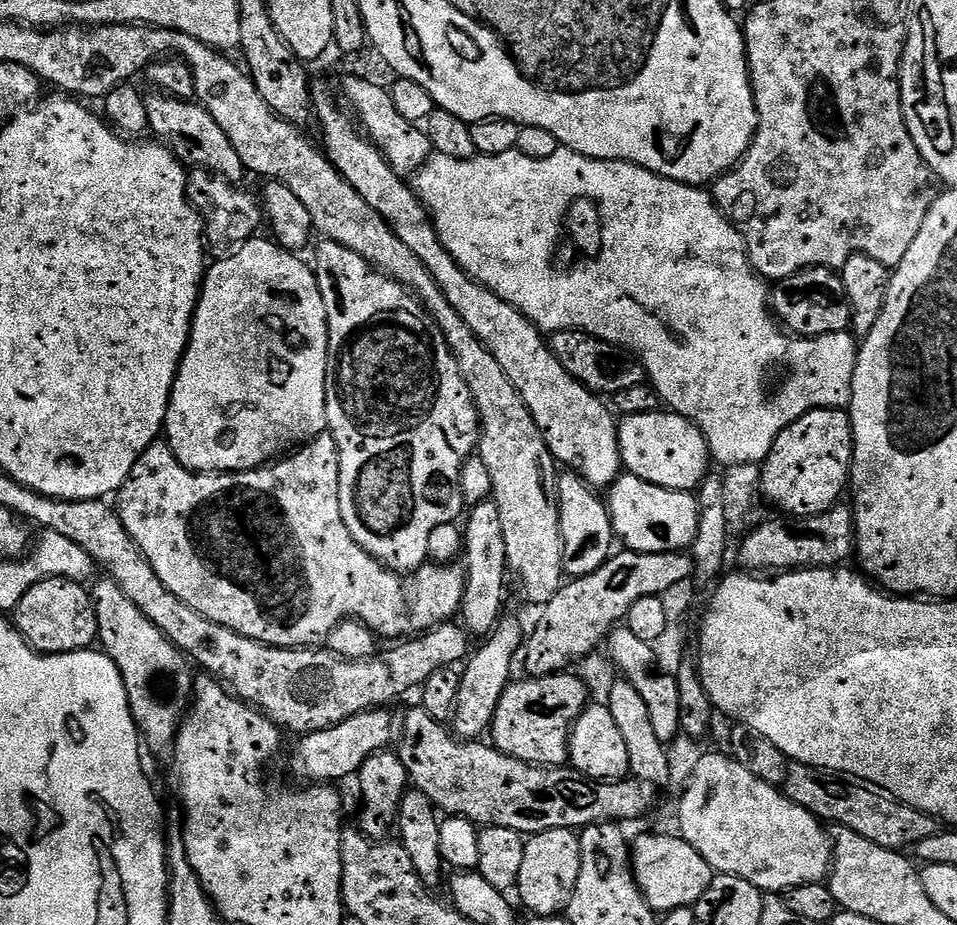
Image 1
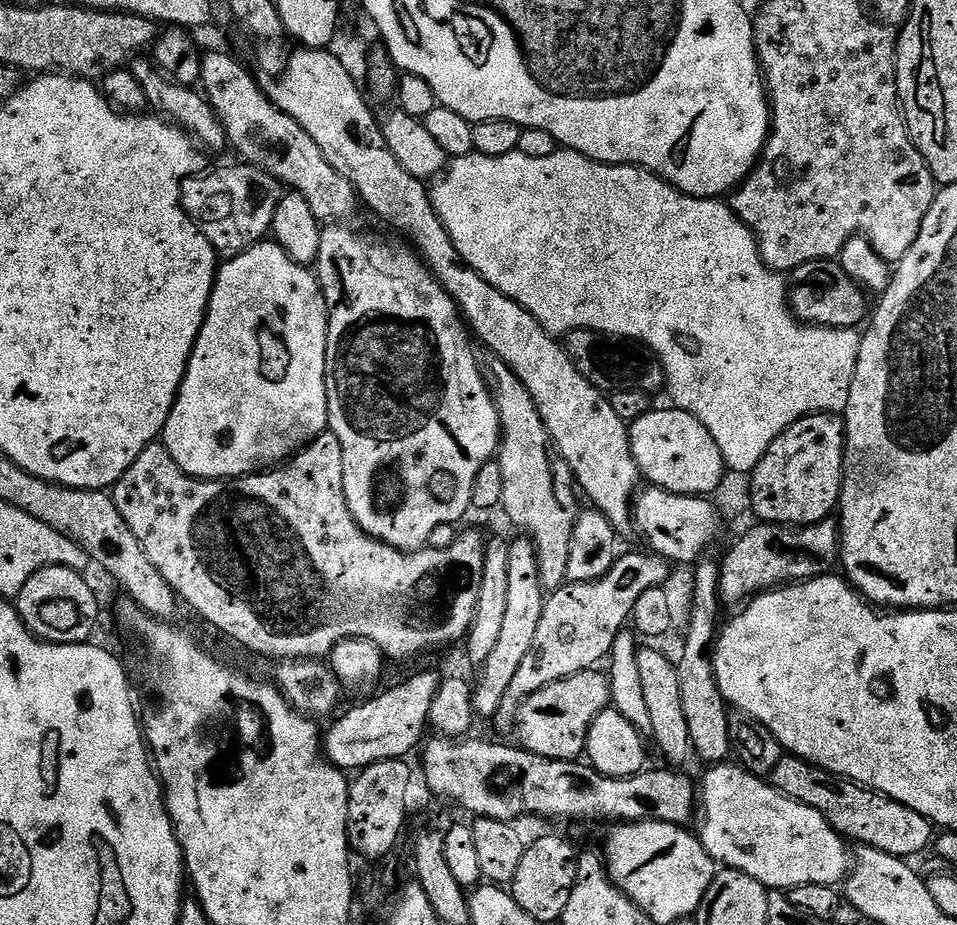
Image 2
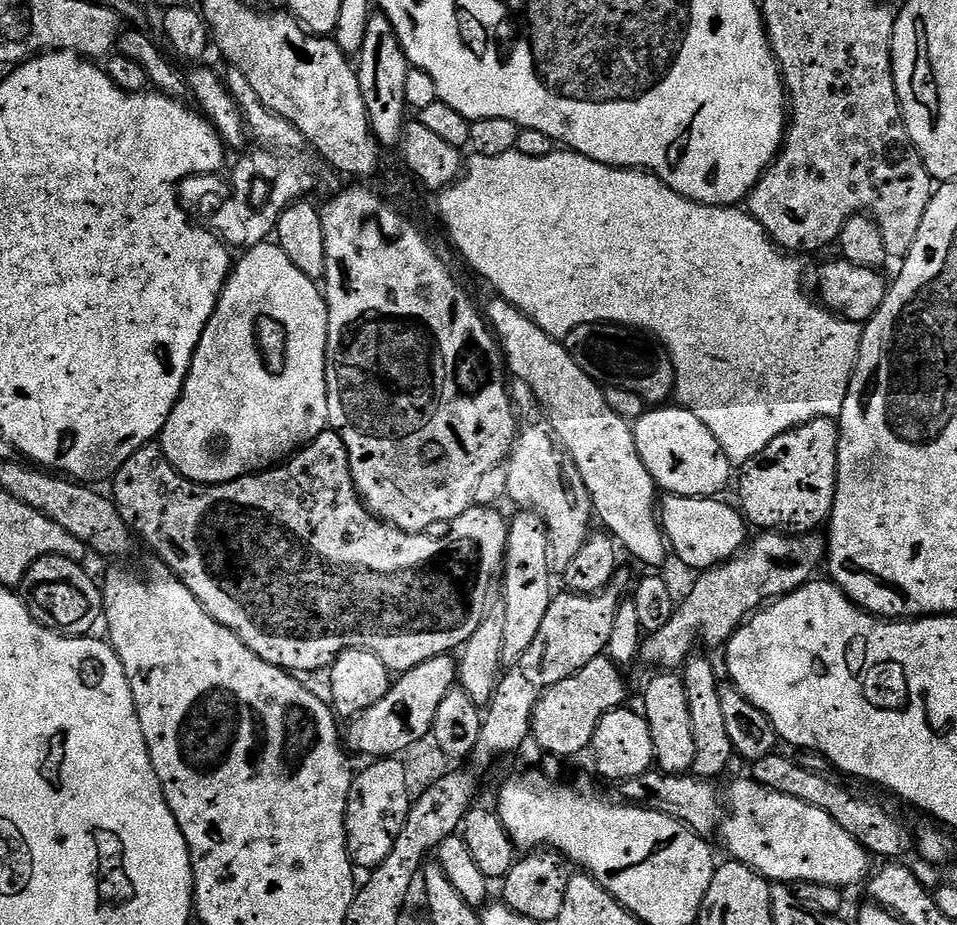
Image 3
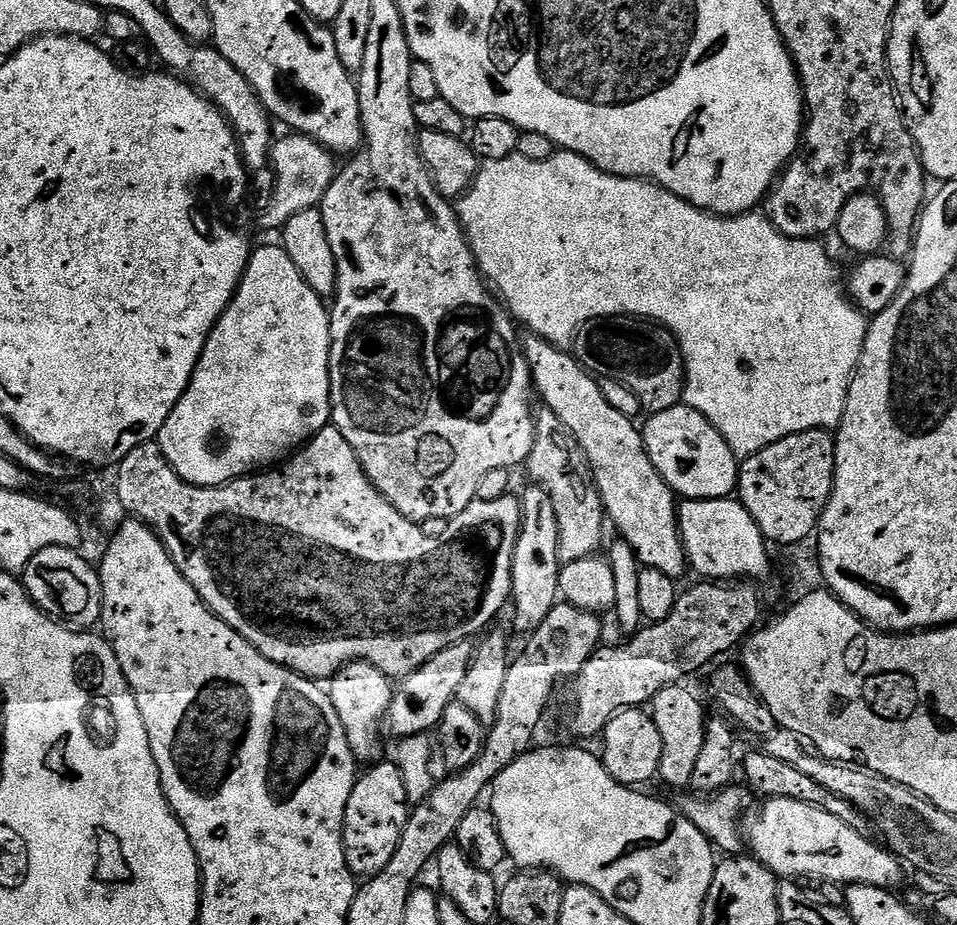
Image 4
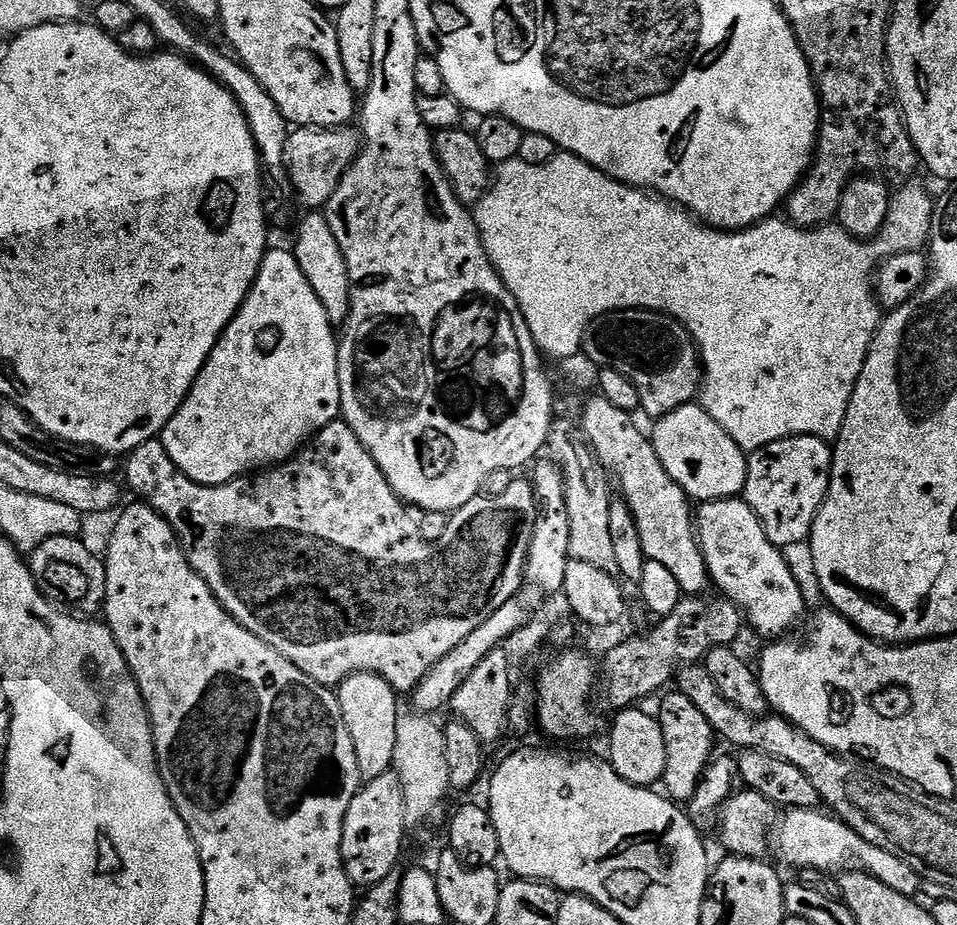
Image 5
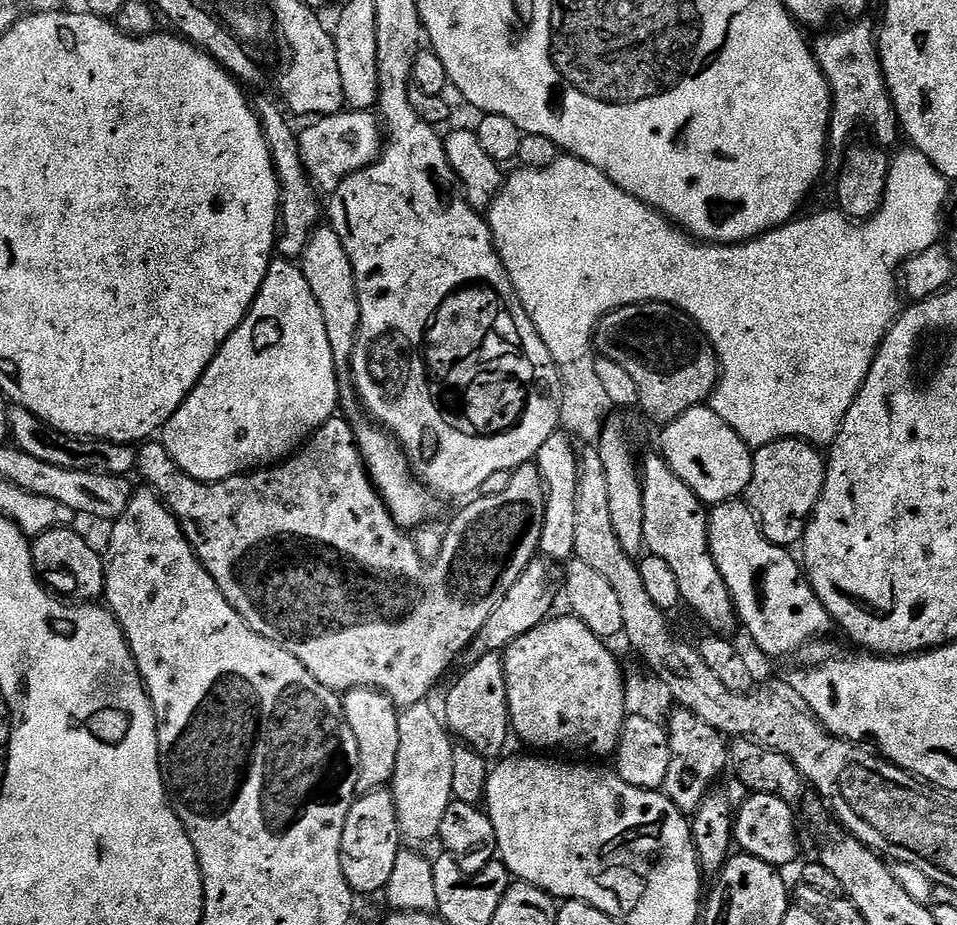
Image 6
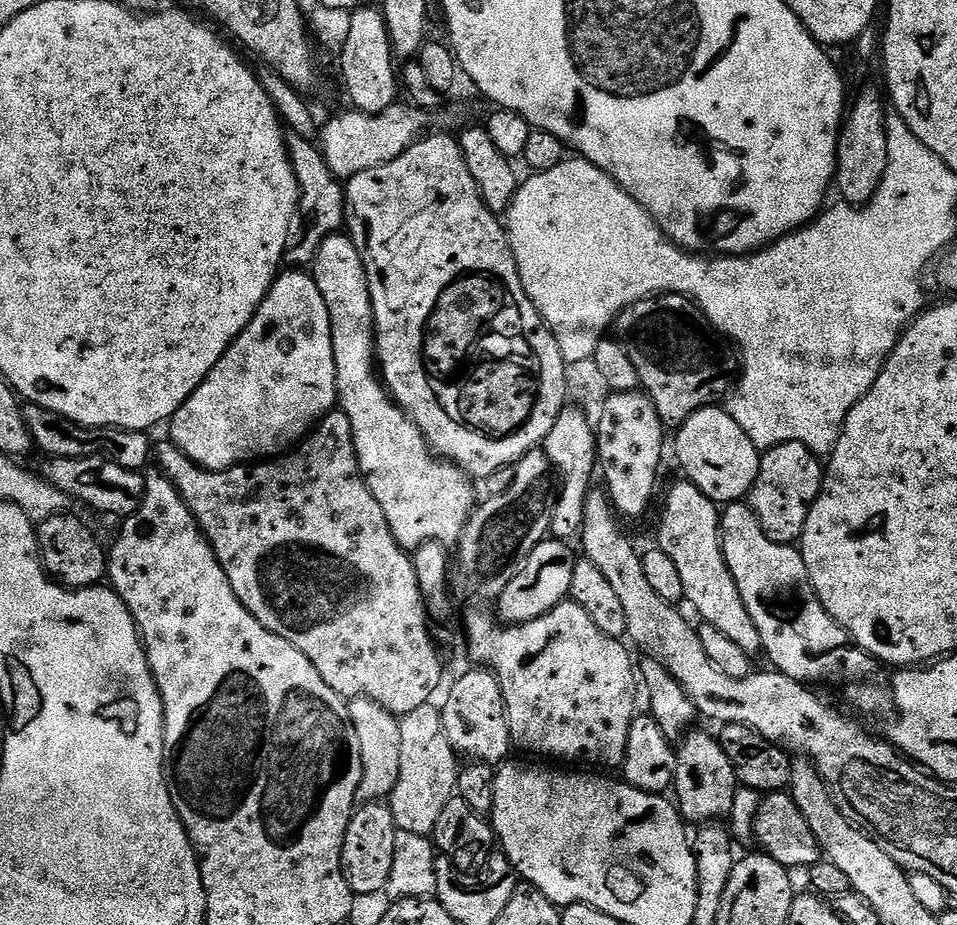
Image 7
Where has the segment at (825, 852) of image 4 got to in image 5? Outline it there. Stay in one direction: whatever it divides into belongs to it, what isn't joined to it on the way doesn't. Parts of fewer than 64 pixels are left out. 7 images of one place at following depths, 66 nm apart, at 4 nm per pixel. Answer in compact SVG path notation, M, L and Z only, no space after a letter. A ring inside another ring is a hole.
M794 808L785 811L774 832L774 852L786 863L793 864L796 870L817 868L833 874L865 872L880 882L886 882L890 890L898 890L898 894L913 898L919 897L922 887L920 875L914 866L910 866L910 862L902 862L902 858L894 858L890 850L866 842L866 838L858 835L849 824L824 810Z

